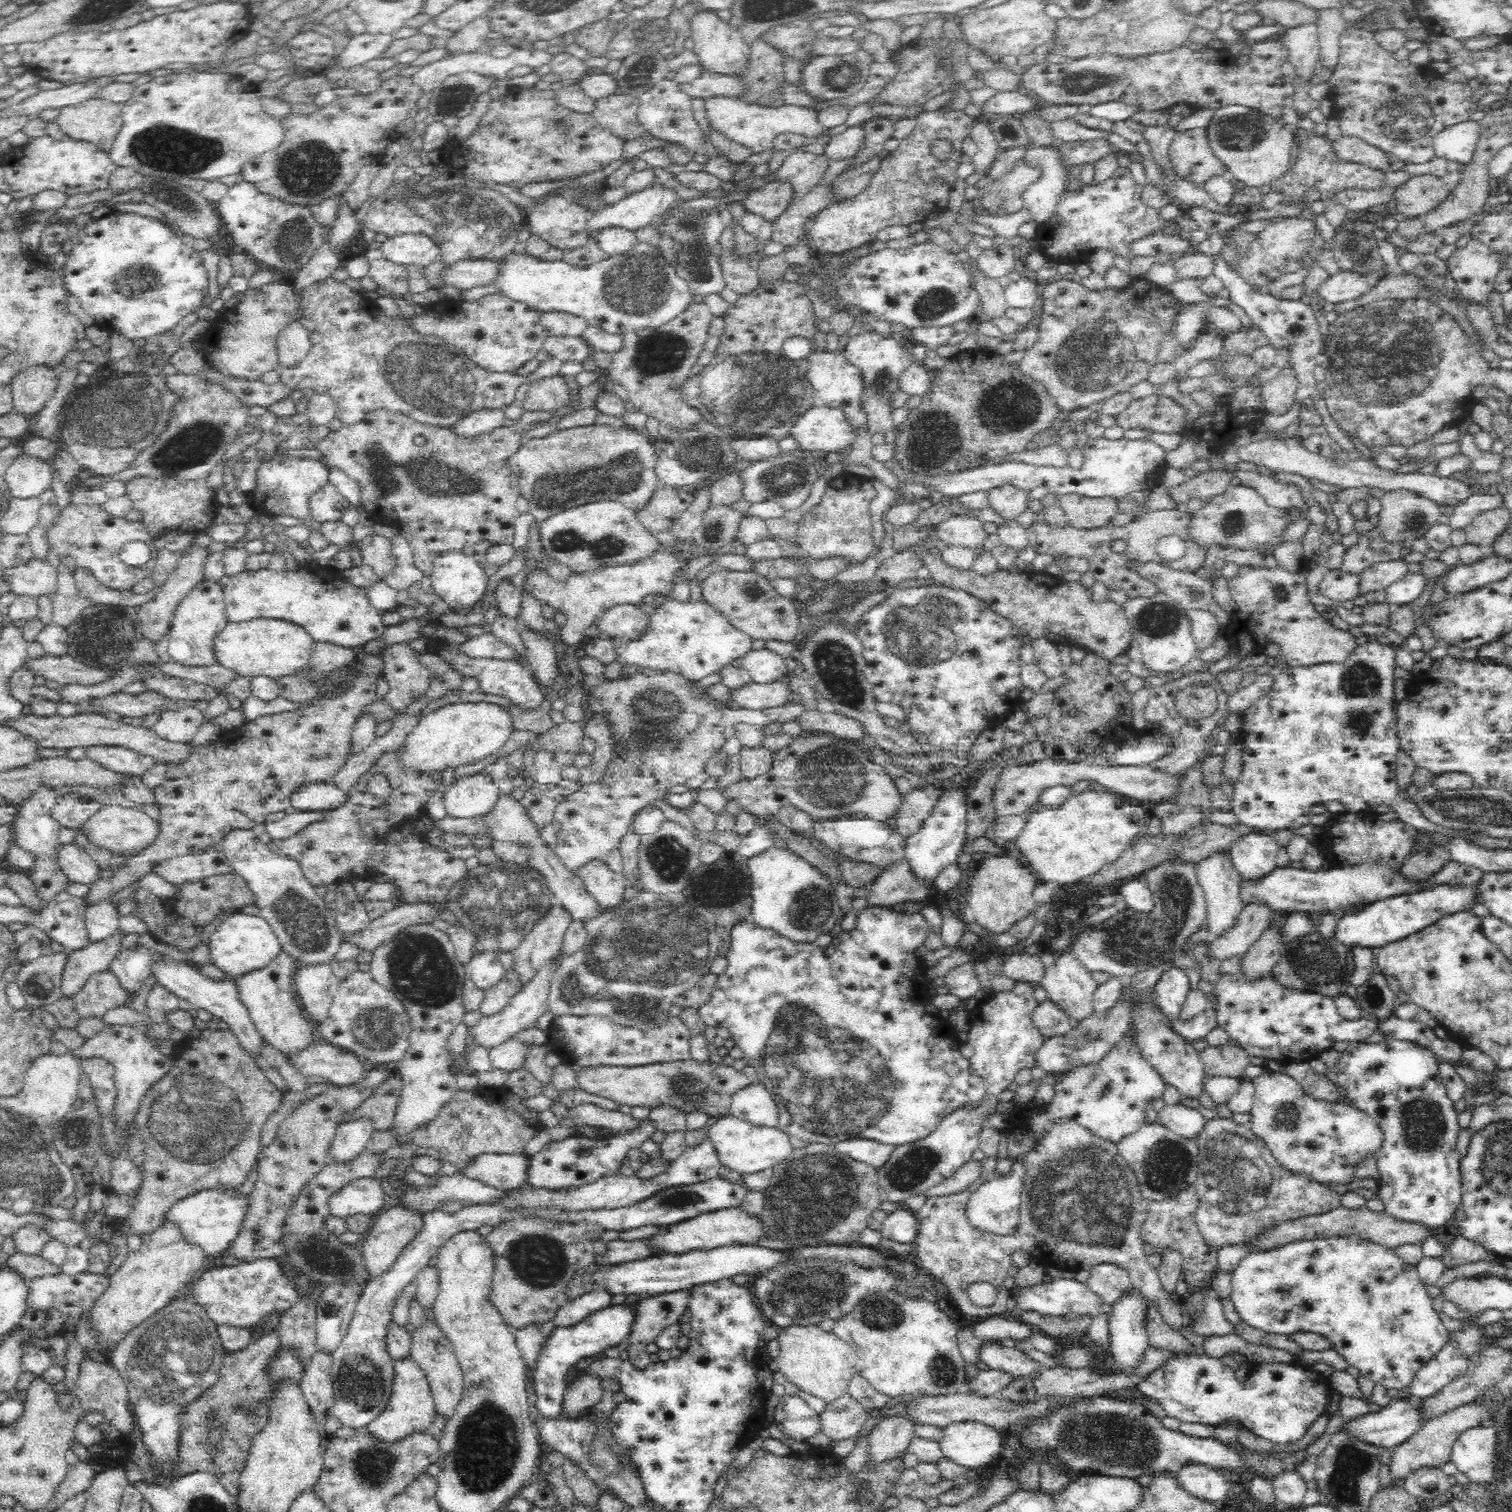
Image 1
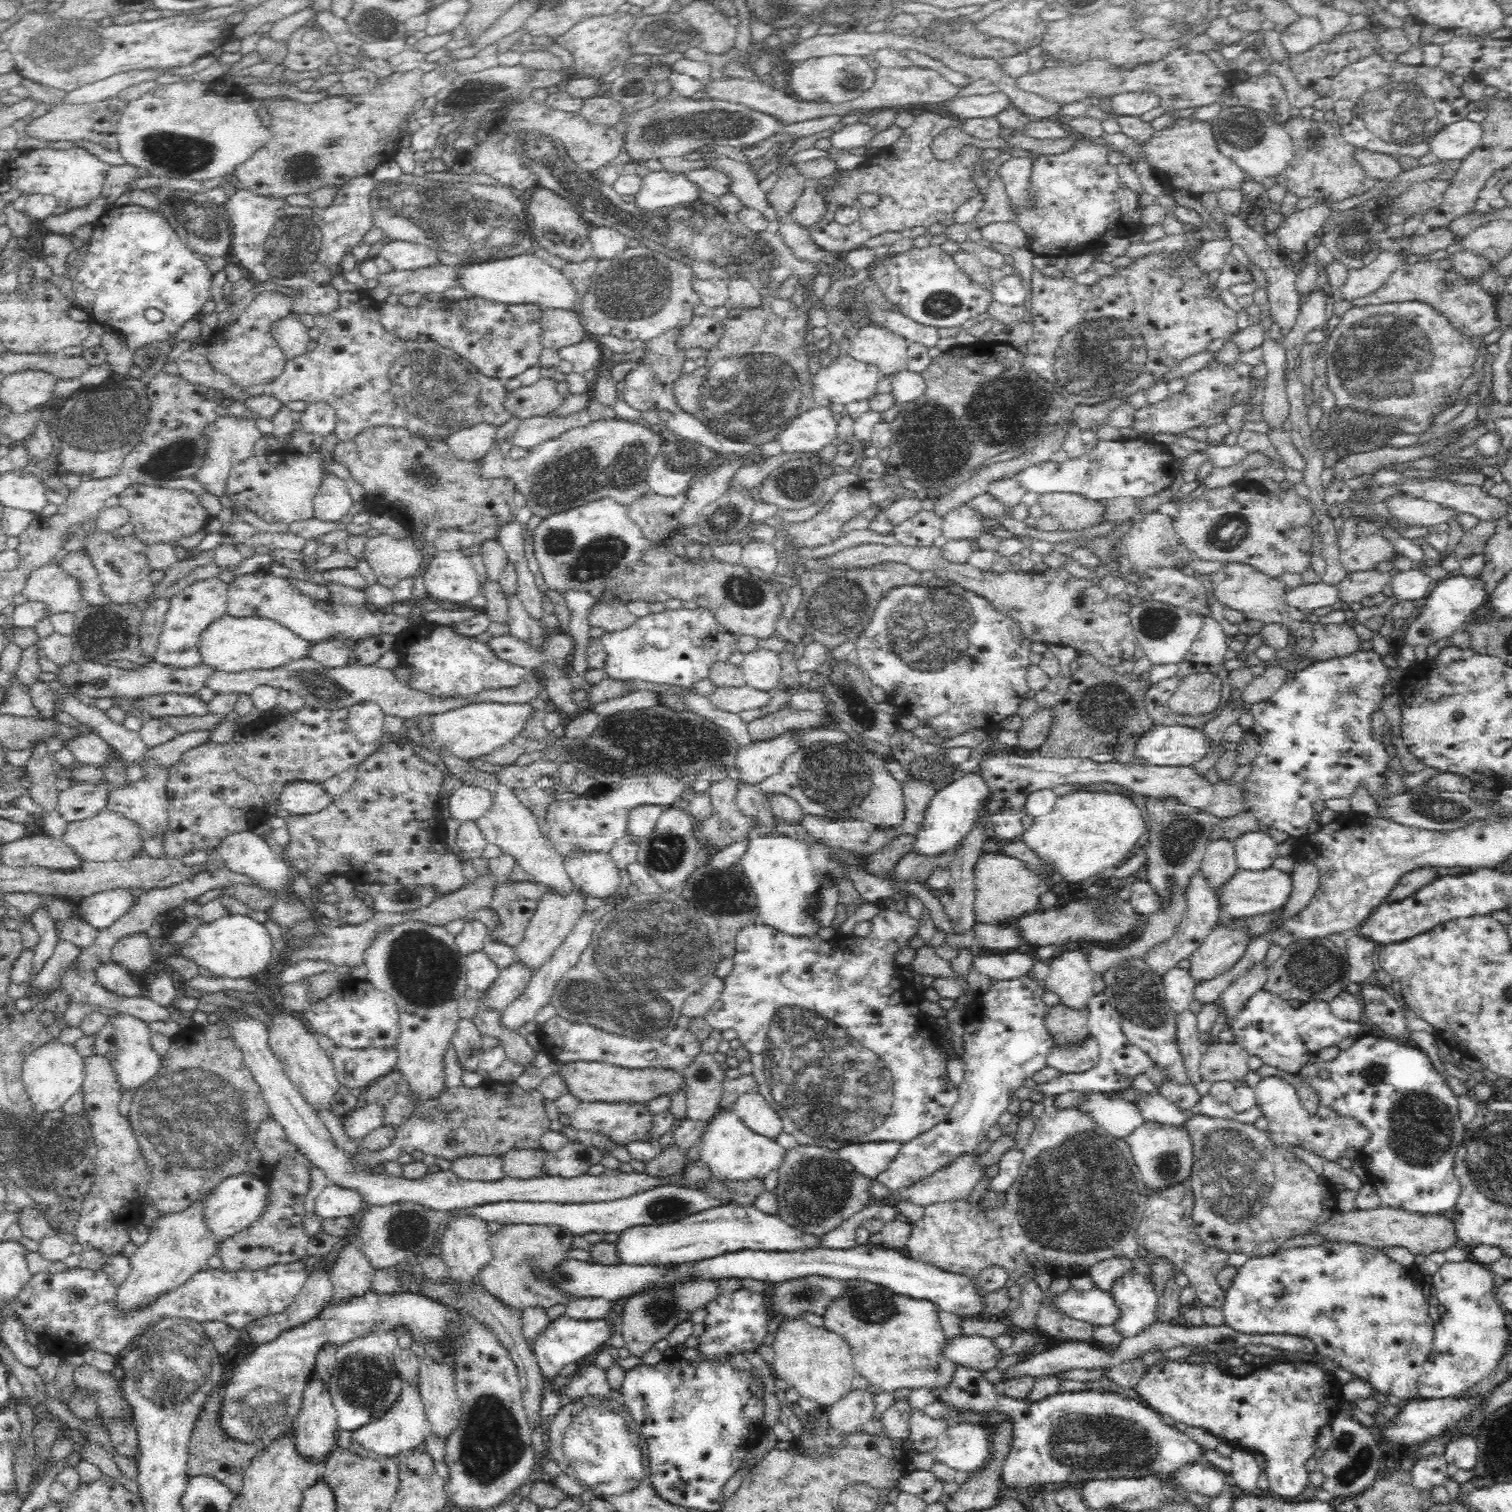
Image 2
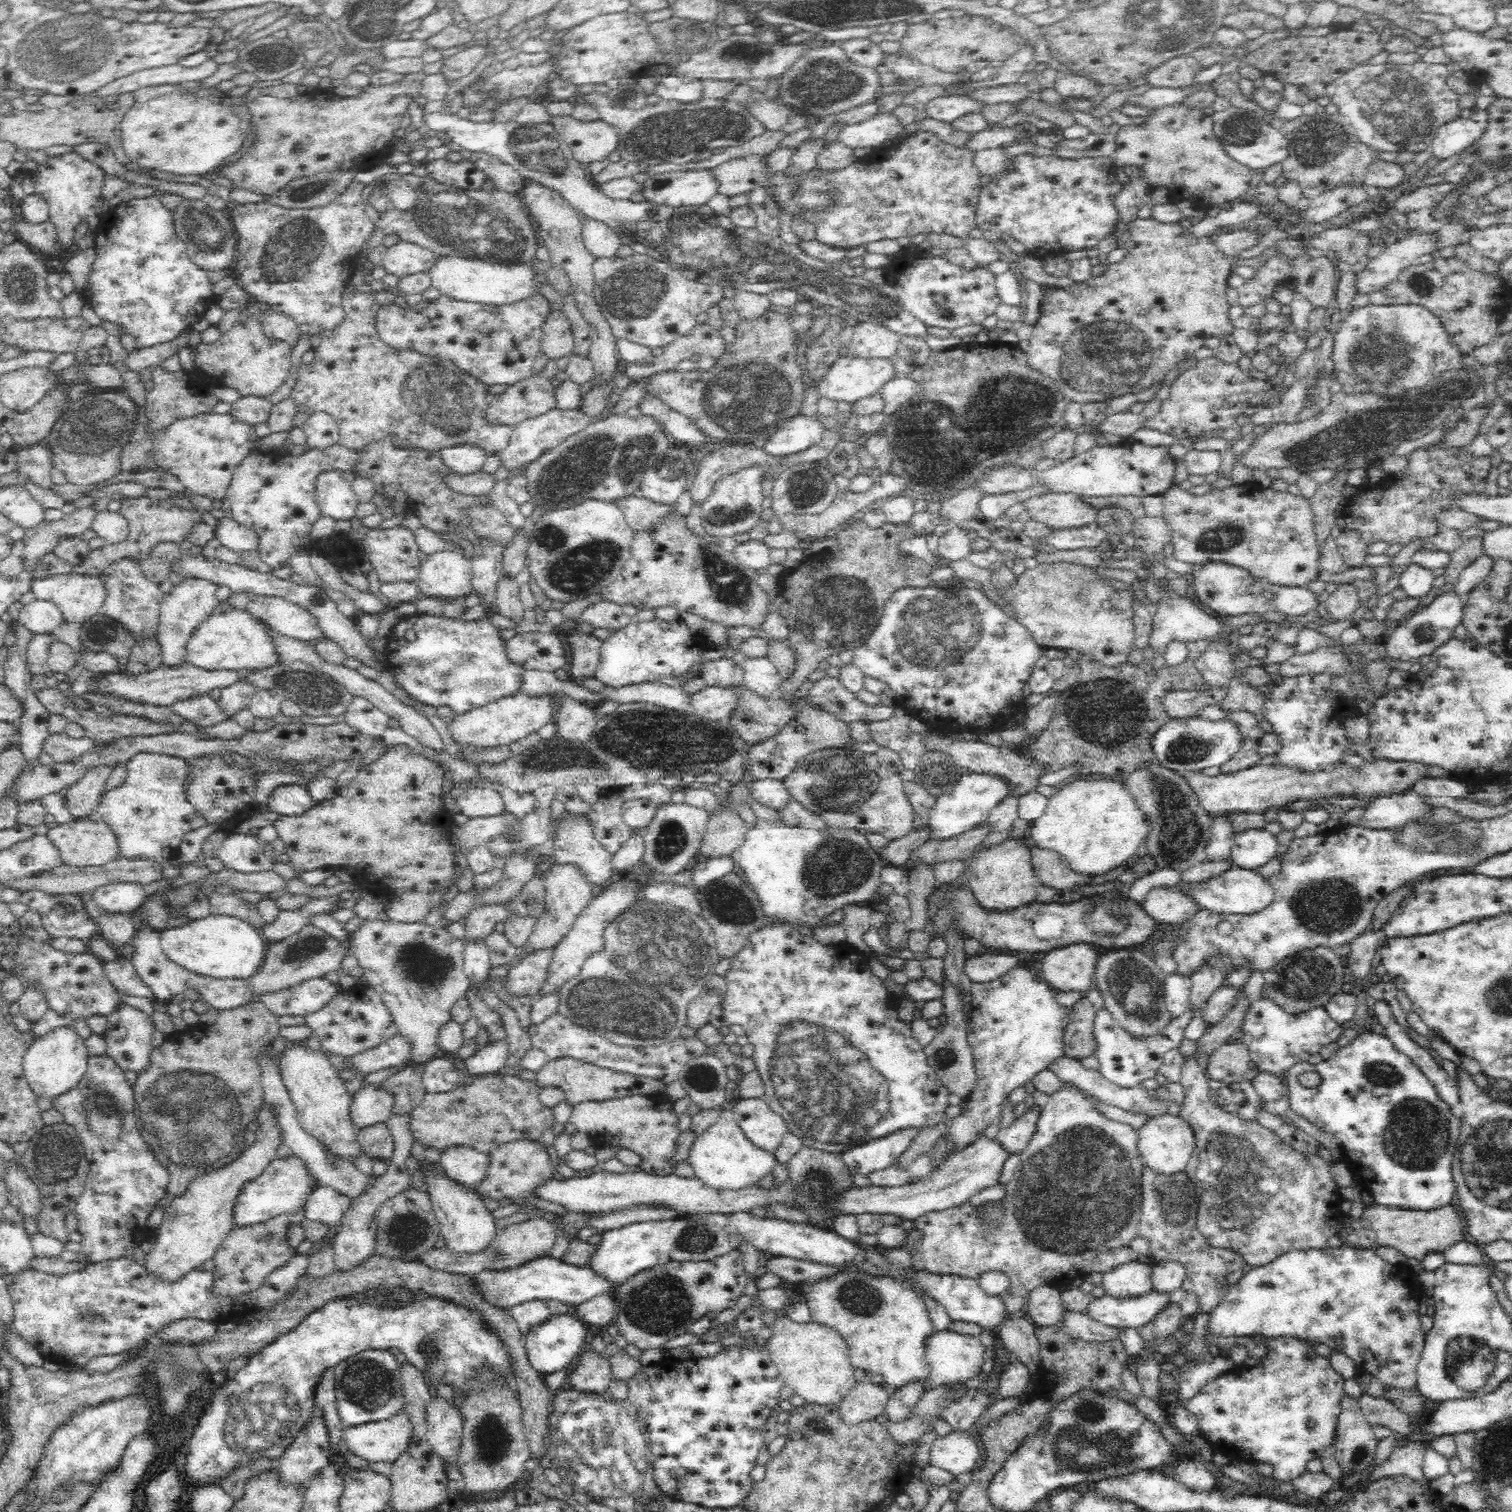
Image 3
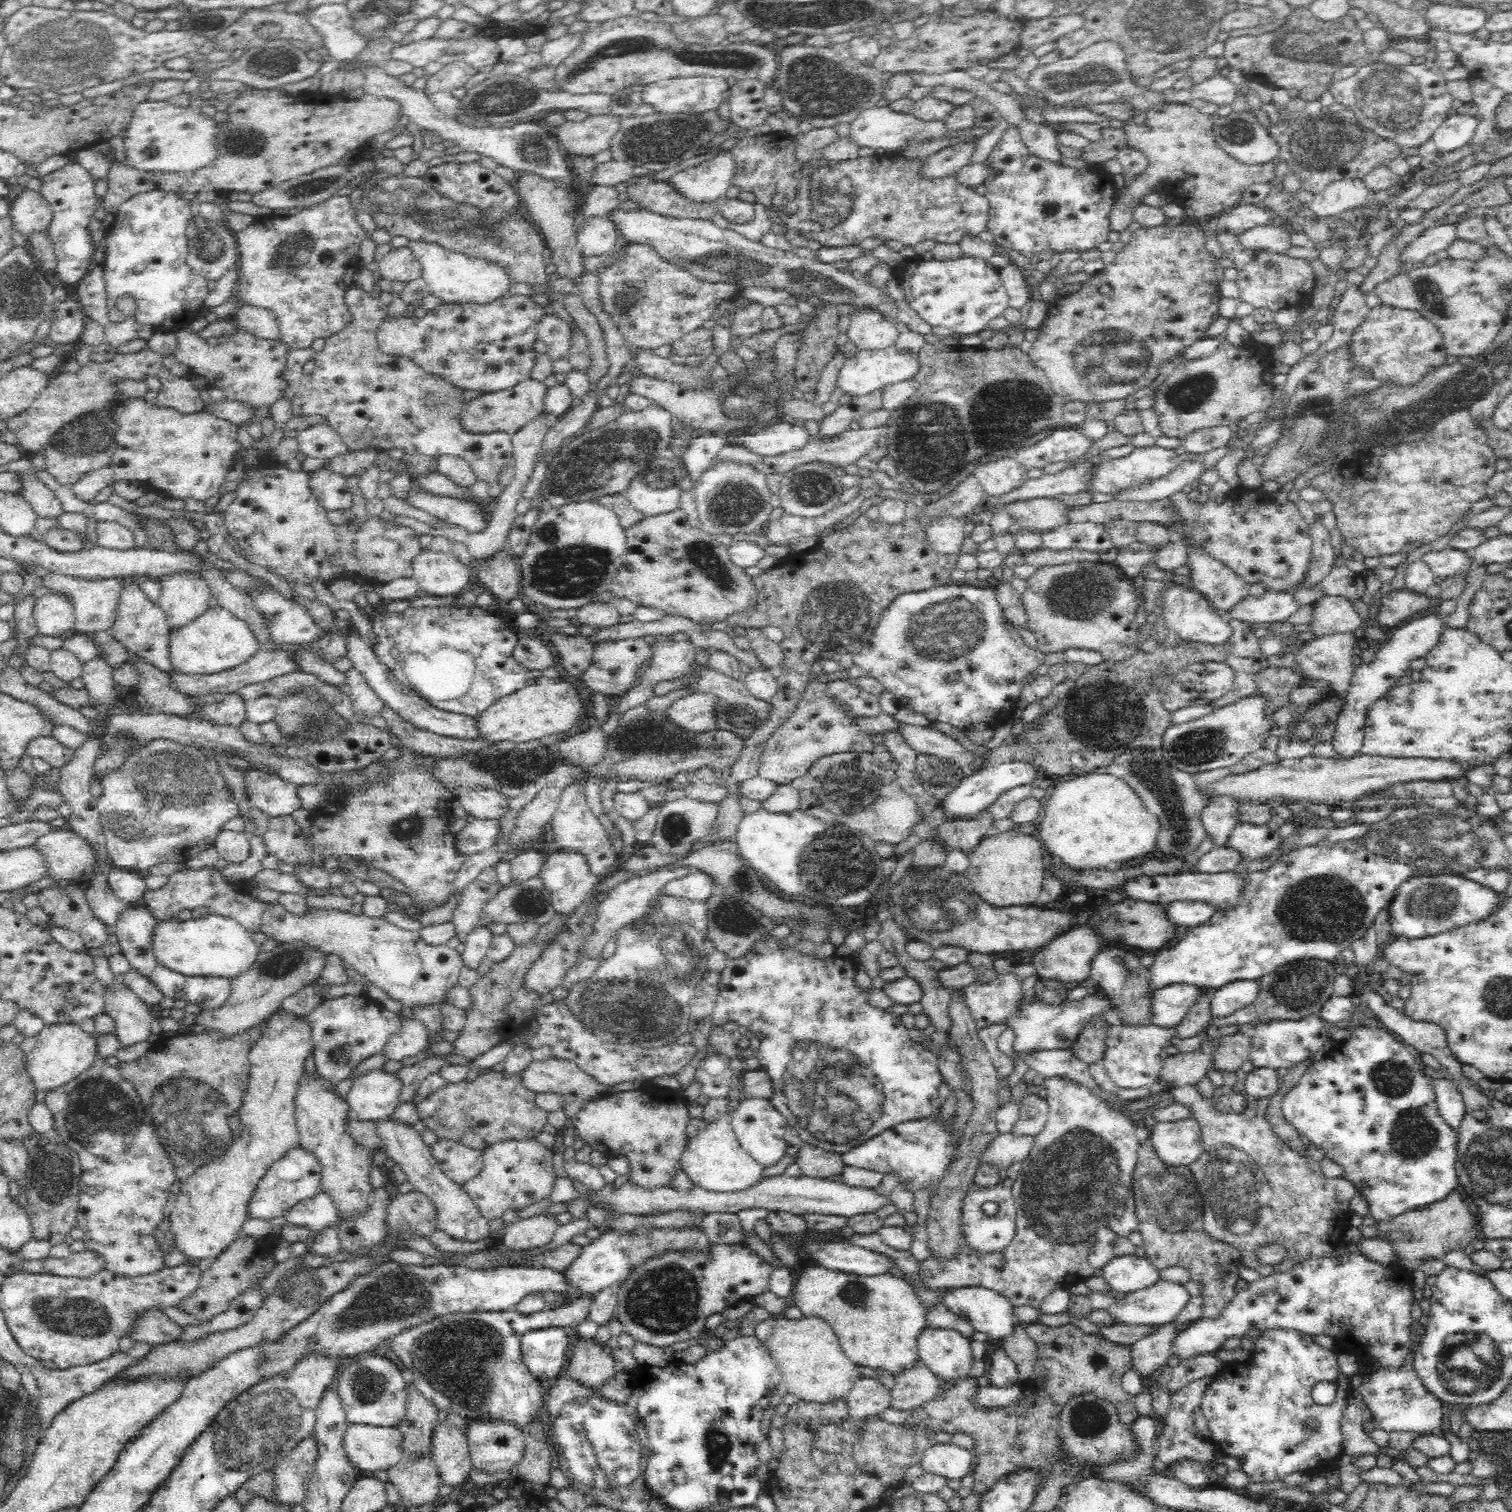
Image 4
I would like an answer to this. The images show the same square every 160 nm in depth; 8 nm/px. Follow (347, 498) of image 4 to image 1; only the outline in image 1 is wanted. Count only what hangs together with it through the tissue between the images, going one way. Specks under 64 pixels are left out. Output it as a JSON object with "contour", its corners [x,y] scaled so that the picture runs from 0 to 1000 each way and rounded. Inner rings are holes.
{"contour":[[[217,320],[210,324],[204,332],[204,341],[212,347],[225,345],[226,341],[231,337],[231,333]]]}

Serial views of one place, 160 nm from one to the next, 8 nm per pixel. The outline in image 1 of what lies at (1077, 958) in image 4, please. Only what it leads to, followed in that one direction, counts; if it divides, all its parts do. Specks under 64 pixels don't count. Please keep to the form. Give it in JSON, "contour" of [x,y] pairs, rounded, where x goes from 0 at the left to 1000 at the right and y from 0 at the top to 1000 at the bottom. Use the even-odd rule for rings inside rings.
{"contour":[[[708,629],[702,630],[698,638],[692,641],[687,652],[692,655],[692,660],[712,677],[724,669],[723,657],[727,651]]]}

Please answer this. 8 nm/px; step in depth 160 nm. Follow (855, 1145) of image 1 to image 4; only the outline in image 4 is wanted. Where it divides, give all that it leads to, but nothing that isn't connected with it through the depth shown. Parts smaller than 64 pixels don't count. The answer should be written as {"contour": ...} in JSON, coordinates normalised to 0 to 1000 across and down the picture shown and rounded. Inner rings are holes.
{"contour":[[[622,738],[608,741],[597,742],[591,745],[575,754],[565,759],[562,759],[556,763],[559,771],[578,774],[583,776],[593,774],[597,782],[599,782],[603,788],[613,782],[616,782],[618,786],[621,783],[622,778],[626,770],[630,766],[631,757],[627,753],[627,742],[623,743]]]}

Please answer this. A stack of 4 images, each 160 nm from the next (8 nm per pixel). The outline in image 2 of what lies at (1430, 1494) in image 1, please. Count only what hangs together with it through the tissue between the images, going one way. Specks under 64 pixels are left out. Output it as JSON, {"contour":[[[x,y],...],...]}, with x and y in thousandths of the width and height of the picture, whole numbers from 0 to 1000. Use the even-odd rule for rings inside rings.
{"contour":[[[948,963],[939,966],[931,974],[934,982],[938,986],[946,986],[955,981],[958,977],[957,966],[955,964]]]}

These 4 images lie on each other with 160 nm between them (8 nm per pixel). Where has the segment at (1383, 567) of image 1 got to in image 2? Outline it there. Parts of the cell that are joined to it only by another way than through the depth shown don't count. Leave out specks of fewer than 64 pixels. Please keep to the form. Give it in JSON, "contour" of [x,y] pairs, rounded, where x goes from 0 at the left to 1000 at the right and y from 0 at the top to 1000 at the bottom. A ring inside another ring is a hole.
{"contour":[[[910,376],[892,379],[886,386],[886,396],[889,398],[901,398],[909,394],[923,382],[924,377],[911,378]]]}

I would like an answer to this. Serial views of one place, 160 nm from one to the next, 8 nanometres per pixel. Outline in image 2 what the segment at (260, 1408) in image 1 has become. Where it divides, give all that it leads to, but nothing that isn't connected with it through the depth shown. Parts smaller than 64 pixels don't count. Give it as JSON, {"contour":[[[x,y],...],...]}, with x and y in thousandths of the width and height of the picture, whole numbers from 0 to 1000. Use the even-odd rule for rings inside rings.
{"contour":[[[147,899],[147,910],[145,915],[140,919],[138,925],[135,927],[133,934],[131,935],[128,942],[128,945],[126,948],[124,956],[124,968],[123,968],[123,976],[128,976],[141,976],[147,980],[155,989],[157,989],[161,983],[161,975],[164,970],[165,966],[174,958],[177,953],[173,950],[167,952],[167,954],[161,954],[158,951],[153,951],[147,942],[147,937],[148,937],[148,923],[149,923],[149,918],[151,915],[153,914],[153,908],[156,903]]]}

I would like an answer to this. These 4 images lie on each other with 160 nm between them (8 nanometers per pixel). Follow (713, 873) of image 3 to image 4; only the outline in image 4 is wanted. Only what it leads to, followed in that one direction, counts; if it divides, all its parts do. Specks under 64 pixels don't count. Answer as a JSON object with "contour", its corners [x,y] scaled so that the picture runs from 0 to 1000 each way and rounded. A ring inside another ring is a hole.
{"contour":[[[459,575],[451,579],[450,581],[442,582],[438,589],[442,592],[446,592],[447,594],[454,594],[466,597],[472,589],[474,585],[472,579],[468,575]]]}

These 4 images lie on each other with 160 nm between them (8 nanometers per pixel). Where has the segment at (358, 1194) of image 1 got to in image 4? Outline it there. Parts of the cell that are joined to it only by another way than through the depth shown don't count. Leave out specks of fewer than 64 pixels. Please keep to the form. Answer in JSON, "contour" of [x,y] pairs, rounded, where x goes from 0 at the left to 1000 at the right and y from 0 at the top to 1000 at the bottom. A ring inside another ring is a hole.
{"contour":[[[213,787],[206,792],[203,792],[196,796],[188,805],[192,810],[204,811],[210,815],[214,813],[224,811],[226,802],[222,798],[221,793]]]}

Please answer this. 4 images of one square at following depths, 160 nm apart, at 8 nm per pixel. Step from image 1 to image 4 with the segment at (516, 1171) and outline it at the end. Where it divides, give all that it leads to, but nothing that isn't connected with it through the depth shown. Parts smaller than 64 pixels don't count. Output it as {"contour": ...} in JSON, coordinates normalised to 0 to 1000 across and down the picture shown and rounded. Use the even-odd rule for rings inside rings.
{"contour":[[[290,753],[284,760],[293,774],[306,784],[310,783],[319,774],[318,761],[313,761],[296,753]]]}

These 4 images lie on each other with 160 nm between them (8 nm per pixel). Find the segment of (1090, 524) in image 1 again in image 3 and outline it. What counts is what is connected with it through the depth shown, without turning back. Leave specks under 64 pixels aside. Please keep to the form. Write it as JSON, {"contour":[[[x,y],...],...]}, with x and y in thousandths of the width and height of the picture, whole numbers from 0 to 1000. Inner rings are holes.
{"contour":[[[690,326],[679,331],[679,337],[684,344],[696,350],[716,349],[726,343],[726,337],[710,326]]]}

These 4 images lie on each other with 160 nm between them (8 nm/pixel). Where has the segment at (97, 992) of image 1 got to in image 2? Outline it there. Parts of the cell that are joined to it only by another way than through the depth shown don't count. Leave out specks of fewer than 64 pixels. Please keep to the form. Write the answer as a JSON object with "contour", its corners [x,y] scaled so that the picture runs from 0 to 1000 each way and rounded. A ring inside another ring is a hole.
{"contour":[[[73,636],[65,640],[62,646],[69,655],[79,661],[94,659],[93,648],[87,646],[82,640],[77,637]]]}

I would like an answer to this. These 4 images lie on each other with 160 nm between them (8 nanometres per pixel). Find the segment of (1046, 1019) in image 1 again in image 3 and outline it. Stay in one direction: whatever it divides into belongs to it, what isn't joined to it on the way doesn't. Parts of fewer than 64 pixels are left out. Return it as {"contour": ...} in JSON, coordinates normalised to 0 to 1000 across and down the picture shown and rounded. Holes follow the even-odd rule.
{"contour":[[[718,659],[706,667],[702,680],[704,699],[713,701],[725,696],[726,691],[722,683],[724,668],[722,663]]]}

